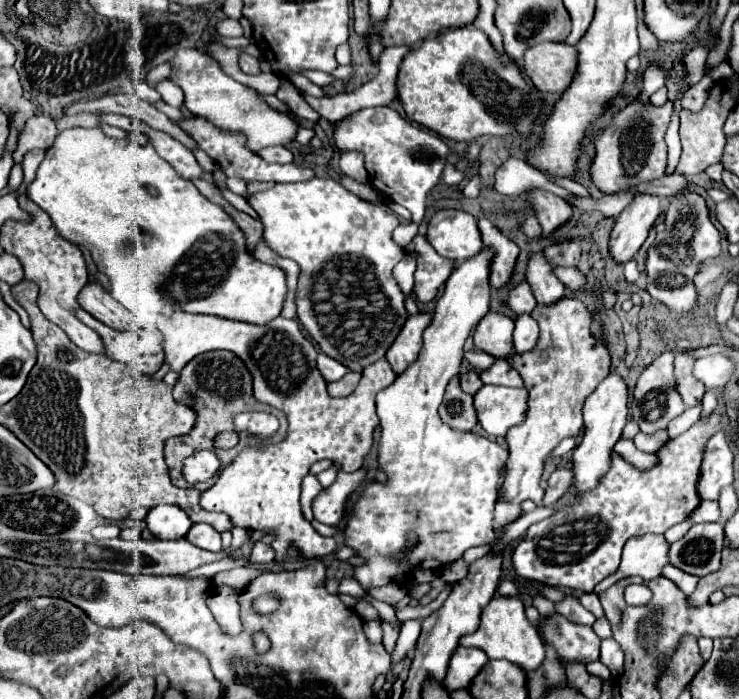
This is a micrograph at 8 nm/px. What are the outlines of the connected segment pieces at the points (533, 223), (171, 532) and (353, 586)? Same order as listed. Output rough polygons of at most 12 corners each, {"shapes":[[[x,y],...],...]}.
{"shapes":[[[536,216],[526,218],[524,234],[528,238],[540,238],[542,230]],[[156,506],[148,530],[164,540],[186,536],[190,518],[178,506]],[[342,578],[338,594],[362,598],[364,590],[354,578]]]}

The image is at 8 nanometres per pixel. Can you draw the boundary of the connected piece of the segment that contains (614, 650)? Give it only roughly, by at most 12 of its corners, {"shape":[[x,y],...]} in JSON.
{"shape":[[602,640],[600,662],[612,676],[622,674],[624,652],[616,640]]}

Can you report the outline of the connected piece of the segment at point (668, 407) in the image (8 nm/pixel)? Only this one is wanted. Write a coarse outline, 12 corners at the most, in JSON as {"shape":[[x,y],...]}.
{"shape":[[672,352],[632,392],[632,420],[652,436],[686,406],[674,390]]}

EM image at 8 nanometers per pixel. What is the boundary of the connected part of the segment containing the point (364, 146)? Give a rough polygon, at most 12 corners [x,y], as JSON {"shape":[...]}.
{"shape":[[364,108],[334,128],[364,152],[370,184],[422,222],[446,152],[392,108]]}

